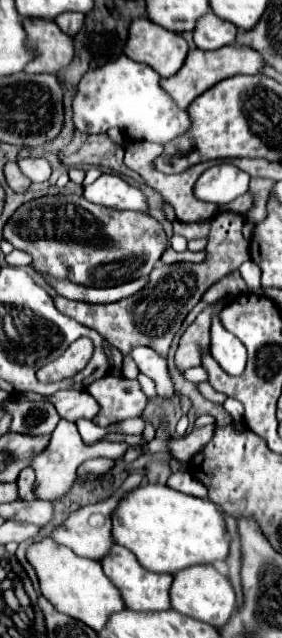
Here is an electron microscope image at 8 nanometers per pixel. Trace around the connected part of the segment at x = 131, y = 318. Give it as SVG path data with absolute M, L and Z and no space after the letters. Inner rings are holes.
M229 211L217 215L211 225L213 231L209 233L207 257L203 263L159 265L151 271L145 289L141 289L133 297L127 297L113 305L91 305L83 301L71 301L65 297L55 297L55 303L65 315L73 317L75 321L91 329L97 329L107 339L107 343L111 343L123 355L129 355L131 349L137 345L147 345L167 359L175 333L179 331L187 313L201 301L203 293L219 279L237 271L241 263L249 259L249 241L243 237L241 227L243 215Z

